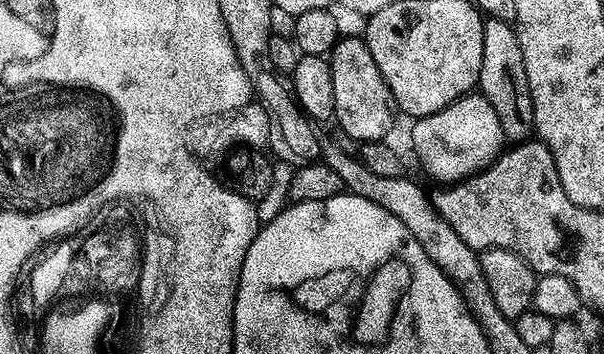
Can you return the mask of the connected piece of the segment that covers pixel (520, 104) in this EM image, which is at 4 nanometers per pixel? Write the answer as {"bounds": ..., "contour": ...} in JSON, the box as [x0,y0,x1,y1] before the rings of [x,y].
{"bounds":[478,18,534,140],"contour":[[[485,18],[478,91],[490,101],[490,105],[494,105],[494,111],[498,113],[504,134],[509,140],[523,140],[527,136],[524,134],[533,130],[534,105],[530,97],[530,81],[526,77],[526,61],[522,61],[522,45],[518,45],[513,24],[501,19]]]}

